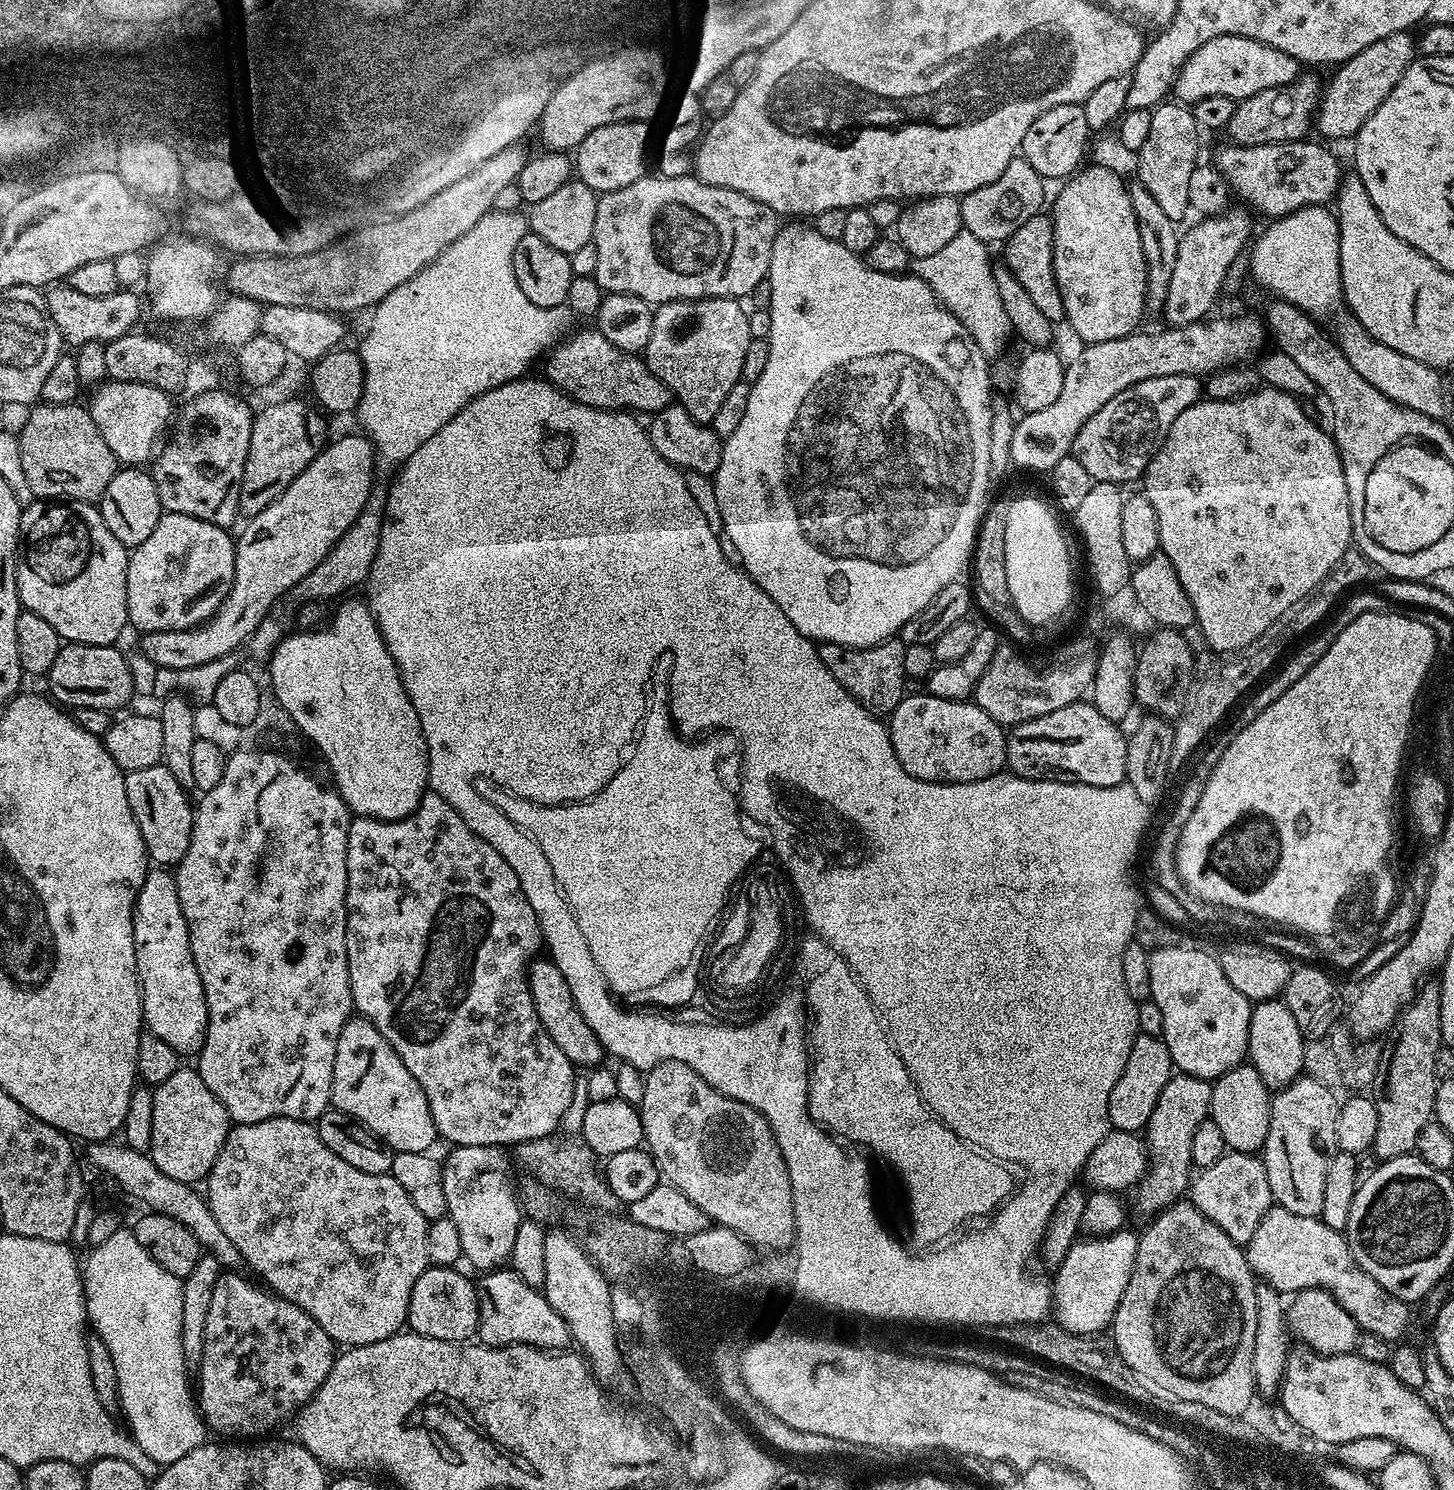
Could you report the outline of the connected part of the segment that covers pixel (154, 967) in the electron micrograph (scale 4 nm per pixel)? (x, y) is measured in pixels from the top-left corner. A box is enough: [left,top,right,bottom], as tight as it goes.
[134,866,208,1057]

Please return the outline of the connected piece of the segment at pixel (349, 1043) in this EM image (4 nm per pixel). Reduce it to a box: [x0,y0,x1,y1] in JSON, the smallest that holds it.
[331,1018,438,1153]

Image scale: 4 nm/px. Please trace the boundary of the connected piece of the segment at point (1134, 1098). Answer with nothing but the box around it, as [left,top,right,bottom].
[1109,1034,1173,1133]

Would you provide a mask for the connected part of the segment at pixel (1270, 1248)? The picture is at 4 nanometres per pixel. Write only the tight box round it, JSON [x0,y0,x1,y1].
[1246,1206,1412,1342]

